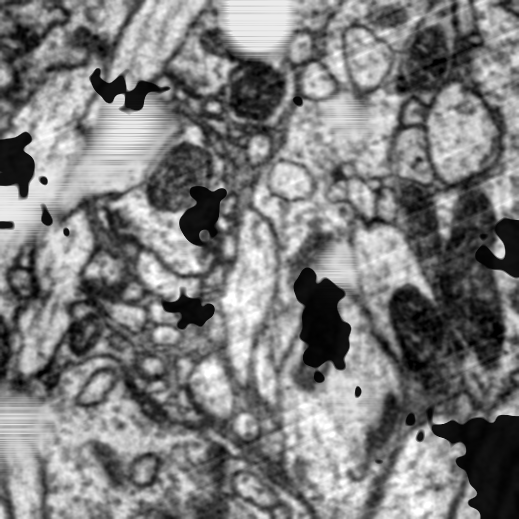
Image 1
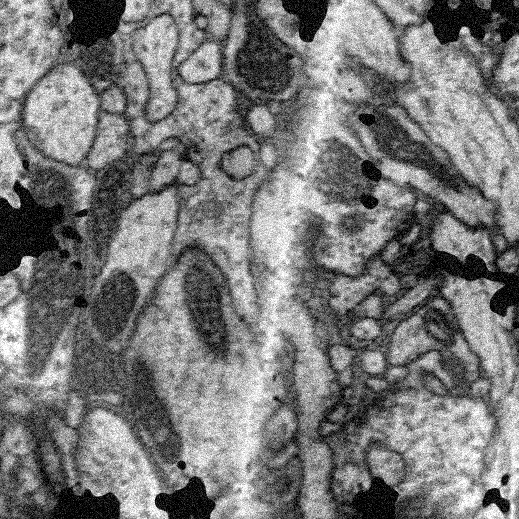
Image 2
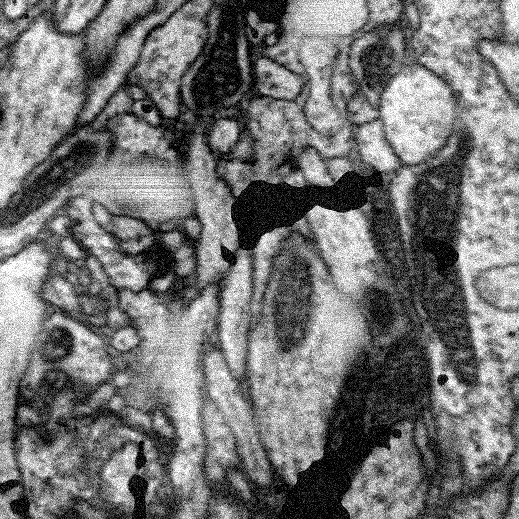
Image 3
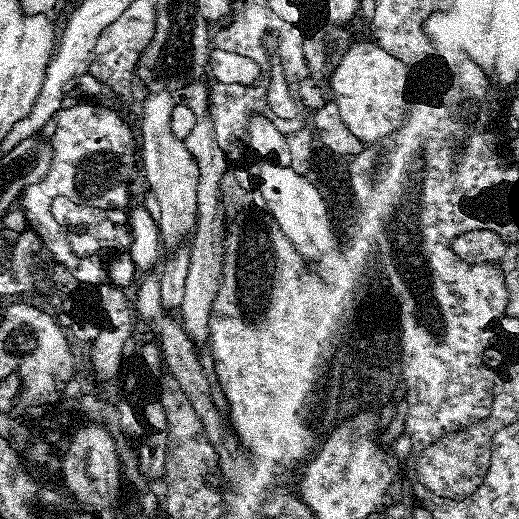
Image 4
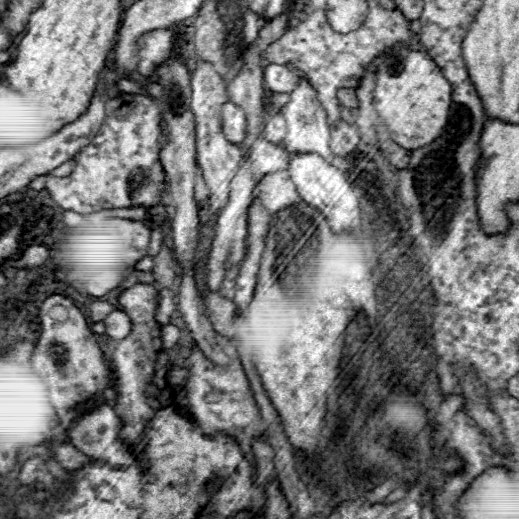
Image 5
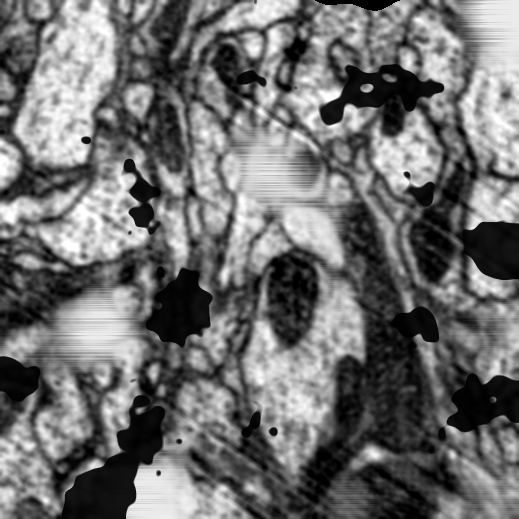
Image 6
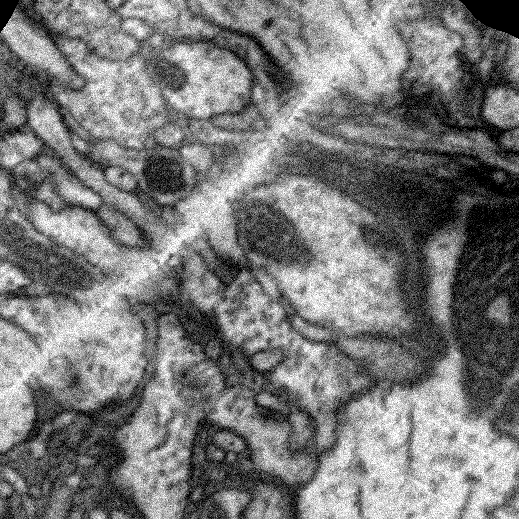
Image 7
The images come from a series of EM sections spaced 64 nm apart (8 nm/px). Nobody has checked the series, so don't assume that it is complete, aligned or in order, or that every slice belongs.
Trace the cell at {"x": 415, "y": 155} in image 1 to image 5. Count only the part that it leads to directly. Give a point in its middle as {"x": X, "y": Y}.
{"x": 400, "y": 158}

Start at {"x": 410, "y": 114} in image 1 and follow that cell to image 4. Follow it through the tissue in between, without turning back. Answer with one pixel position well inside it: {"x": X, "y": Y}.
{"x": 311, "y": 95}

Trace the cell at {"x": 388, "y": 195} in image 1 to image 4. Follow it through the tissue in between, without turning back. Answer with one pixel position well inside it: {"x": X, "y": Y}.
{"x": 300, "y": 145}

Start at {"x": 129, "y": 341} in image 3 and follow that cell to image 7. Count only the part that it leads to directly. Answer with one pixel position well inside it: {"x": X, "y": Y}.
{"x": 229, "y": 441}

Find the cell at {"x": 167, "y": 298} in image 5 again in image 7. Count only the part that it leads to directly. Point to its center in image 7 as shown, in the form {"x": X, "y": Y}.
{"x": 268, "y": 399}

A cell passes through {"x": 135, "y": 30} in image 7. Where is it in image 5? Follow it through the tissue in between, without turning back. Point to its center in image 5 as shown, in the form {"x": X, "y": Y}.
{"x": 409, "y": 1}

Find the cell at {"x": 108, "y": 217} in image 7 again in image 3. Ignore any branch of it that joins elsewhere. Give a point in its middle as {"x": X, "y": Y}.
{"x": 225, "y": 133}

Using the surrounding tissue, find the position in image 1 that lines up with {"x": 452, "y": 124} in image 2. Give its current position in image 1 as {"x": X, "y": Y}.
{"x": 68, "y": 132}

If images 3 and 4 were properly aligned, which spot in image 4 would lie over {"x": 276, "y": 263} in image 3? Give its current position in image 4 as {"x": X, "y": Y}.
{"x": 236, "y": 251}

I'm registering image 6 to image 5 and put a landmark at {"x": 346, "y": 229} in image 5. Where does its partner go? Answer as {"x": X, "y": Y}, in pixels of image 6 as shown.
{"x": 340, "y": 286}

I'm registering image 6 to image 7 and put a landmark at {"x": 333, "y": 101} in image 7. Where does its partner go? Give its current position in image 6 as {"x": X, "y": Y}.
{"x": 437, "y": 266}

